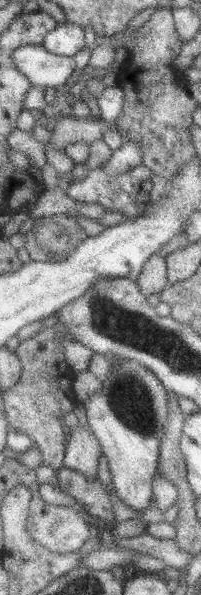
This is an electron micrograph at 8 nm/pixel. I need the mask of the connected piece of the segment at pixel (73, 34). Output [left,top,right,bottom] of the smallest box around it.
[43,22,87,57]

